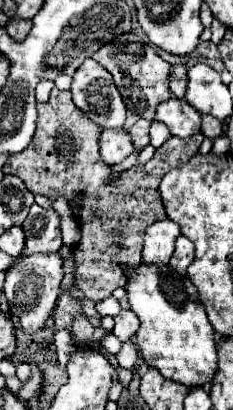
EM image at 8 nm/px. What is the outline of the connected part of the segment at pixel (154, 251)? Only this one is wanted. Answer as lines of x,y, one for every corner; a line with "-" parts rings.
169,218
153,222
145,230
145,246
143,246
143,262
163,262
167,264
173,250
175,250
175,240
181,234
179,224
175,224

